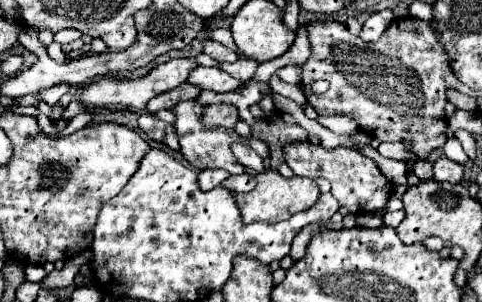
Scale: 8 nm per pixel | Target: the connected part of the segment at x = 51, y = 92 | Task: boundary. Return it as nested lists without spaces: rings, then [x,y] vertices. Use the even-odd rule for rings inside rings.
[[[60,83],[60,85],[54,85],[54,87],[50,87],[50,89],[38,91],[38,93],[34,93],[34,95],[40,95],[40,99],[42,99],[44,103],[48,103],[48,105],[56,105],[58,99],[60,99],[64,93],[68,93],[68,89],[70,89],[70,85]]]

